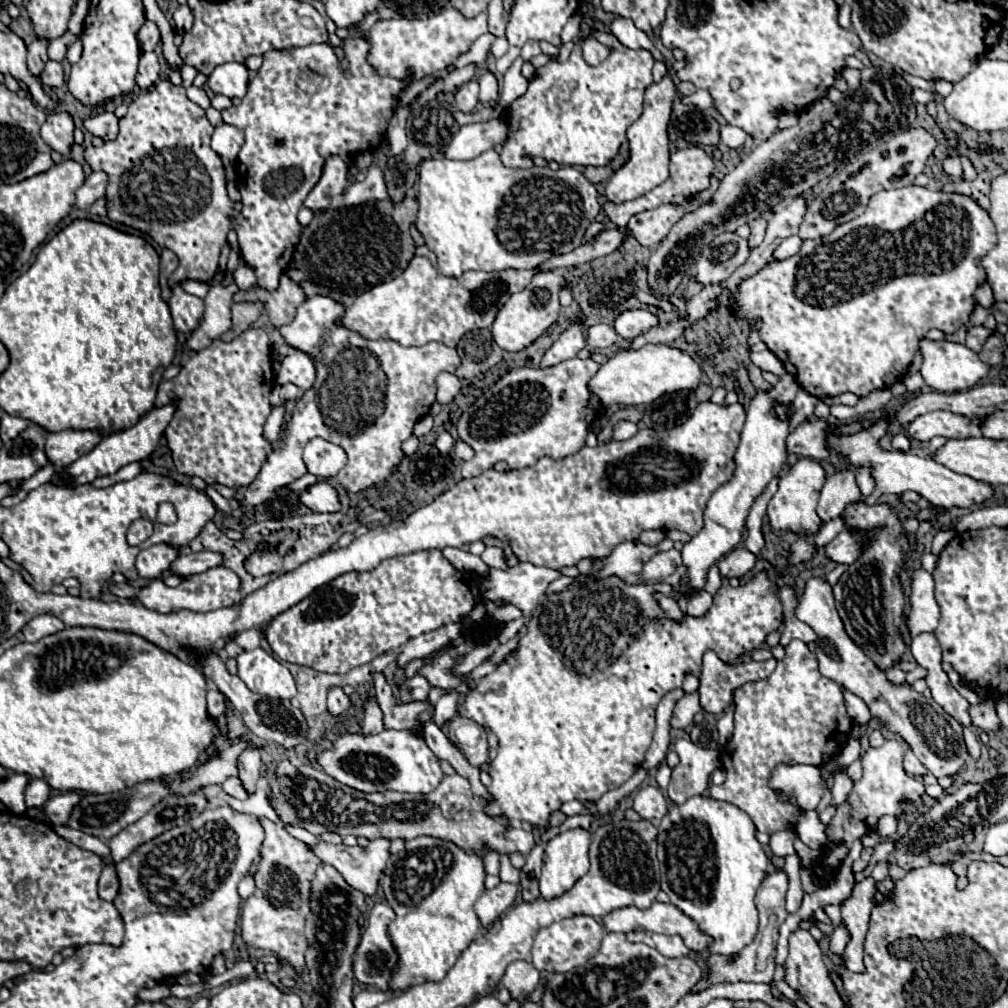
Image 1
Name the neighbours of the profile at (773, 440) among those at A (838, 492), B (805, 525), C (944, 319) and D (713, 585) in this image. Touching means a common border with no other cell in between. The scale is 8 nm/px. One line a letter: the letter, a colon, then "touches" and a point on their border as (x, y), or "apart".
A: apart
B: touches (783, 470)
C: touches (794, 379)
D: touches (708, 576)

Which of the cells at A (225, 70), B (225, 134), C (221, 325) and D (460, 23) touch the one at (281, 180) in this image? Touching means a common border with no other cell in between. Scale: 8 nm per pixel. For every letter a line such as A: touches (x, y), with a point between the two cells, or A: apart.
A: touches (247, 86)
B: touches (243, 136)
C: touches (241, 254)
D: touches (375, 67)

